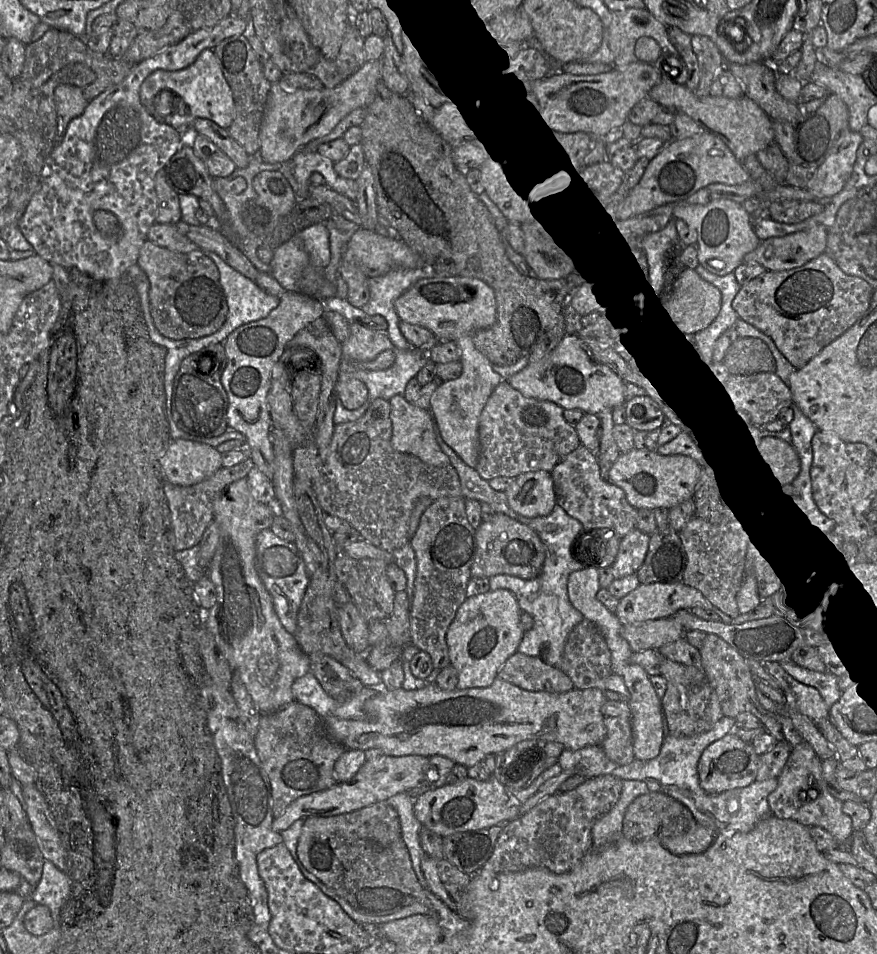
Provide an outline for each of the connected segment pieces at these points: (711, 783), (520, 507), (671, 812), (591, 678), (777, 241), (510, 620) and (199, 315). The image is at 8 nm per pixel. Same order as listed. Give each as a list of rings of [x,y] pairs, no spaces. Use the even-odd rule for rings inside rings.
[[[730,732],[711,743],[702,753],[698,762],[701,787],[708,793],[718,794],[730,789],[745,787],[756,780],[760,768],[760,755],[751,743],[741,740]]]
[[[545,470],[519,475],[504,493],[510,508],[528,518],[547,516],[557,504],[552,475]]]
[[[649,791],[636,797],[627,807],[623,818],[622,834],[631,841],[642,841],[680,835],[694,829],[696,825],[697,821],[686,805],[663,792]]]
[[[585,618],[577,624],[567,637],[560,662],[554,666],[571,678],[574,688],[597,687],[607,690],[604,681],[612,673],[611,652],[598,626]]]
[[[822,224],[807,230],[761,241],[760,245],[744,256],[743,263],[758,263],[767,271],[783,271],[801,267],[826,252],[828,228]]]
[[[507,589],[466,598],[446,633],[450,665],[458,674],[456,689],[484,688],[494,682],[505,661],[518,651],[525,632],[520,624],[521,613],[515,595]]]
[[[149,240],[142,245],[137,265],[149,279],[150,313],[157,330],[173,340],[201,338],[218,331],[228,315],[228,304],[220,274],[202,250],[179,253]]]

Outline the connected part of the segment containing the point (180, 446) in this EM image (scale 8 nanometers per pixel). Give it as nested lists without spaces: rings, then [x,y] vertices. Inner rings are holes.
[[[172,440],[161,457],[167,482],[192,486],[210,478],[222,468],[219,451],[209,445],[187,440]]]

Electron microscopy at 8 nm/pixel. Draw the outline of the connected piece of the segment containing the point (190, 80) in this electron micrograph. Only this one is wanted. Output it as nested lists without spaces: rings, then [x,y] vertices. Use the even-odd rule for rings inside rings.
[[[213,49],[203,50],[195,62],[184,69],[154,71],[141,84],[139,96],[141,104],[150,115],[176,130],[180,127],[191,126],[197,118],[209,119],[220,127],[228,129],[235,116],[233,93]],[[163,90],[169,90],[179,96],[185,104],[180,102],[178,110],[174,109],[168,114],[158,113],[155,107],[155,98]]]

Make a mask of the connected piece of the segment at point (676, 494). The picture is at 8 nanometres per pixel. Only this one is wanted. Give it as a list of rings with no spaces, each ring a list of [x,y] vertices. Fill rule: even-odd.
[[[632,450],[621,453],[609,471],[609,482],[620,487],[628,502],[636,509],[671,509],[693,498],[699,479],[701,464],[684,455],[661,455],[656,451]]]

